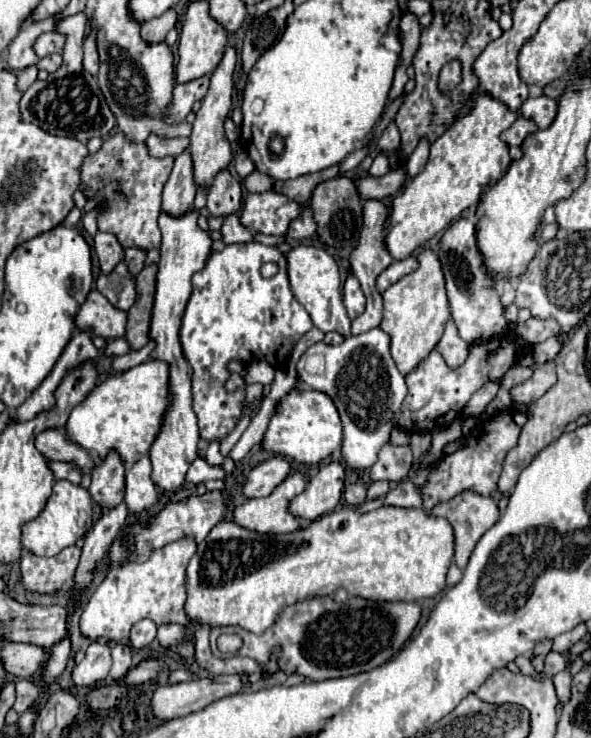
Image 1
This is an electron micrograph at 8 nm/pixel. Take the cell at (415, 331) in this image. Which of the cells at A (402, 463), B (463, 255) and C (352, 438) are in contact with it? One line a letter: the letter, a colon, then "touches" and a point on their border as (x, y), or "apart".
A: apart
B: touches (445, 281)
C: touches (390, 351)

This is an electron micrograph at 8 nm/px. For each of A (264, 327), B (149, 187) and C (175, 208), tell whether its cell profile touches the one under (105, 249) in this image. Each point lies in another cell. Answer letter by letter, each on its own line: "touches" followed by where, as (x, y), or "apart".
A: apart
B: touches (115, 236)
C: apart

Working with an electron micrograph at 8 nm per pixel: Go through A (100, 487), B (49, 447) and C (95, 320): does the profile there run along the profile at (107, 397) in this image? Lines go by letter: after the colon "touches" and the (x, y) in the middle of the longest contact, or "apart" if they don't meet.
A: touches (117, 454)
B: touches (73, 441)
C: apart

